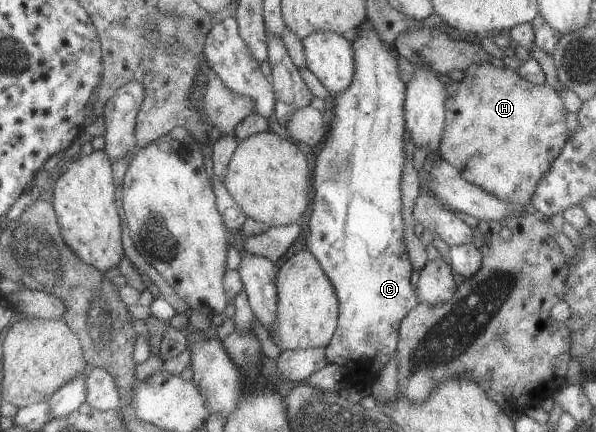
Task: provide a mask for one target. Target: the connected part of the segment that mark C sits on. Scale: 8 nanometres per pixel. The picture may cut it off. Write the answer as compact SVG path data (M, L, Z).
M367 19L357 27L357 36L350 41L354 75L344 91L334 95L330 127L322 149L314 159L311 172L311 211L308 216L306 249L314 256L330 280L338 300L337 326L326 344L327 363L345 369L343 387L370 389L378 372L396 352L398 328L402 318L419 299L410 285L413 268L404 243L401 216L400 178L406 161L404 149L404 108L406 79L398 70L394 46L384 43Z

